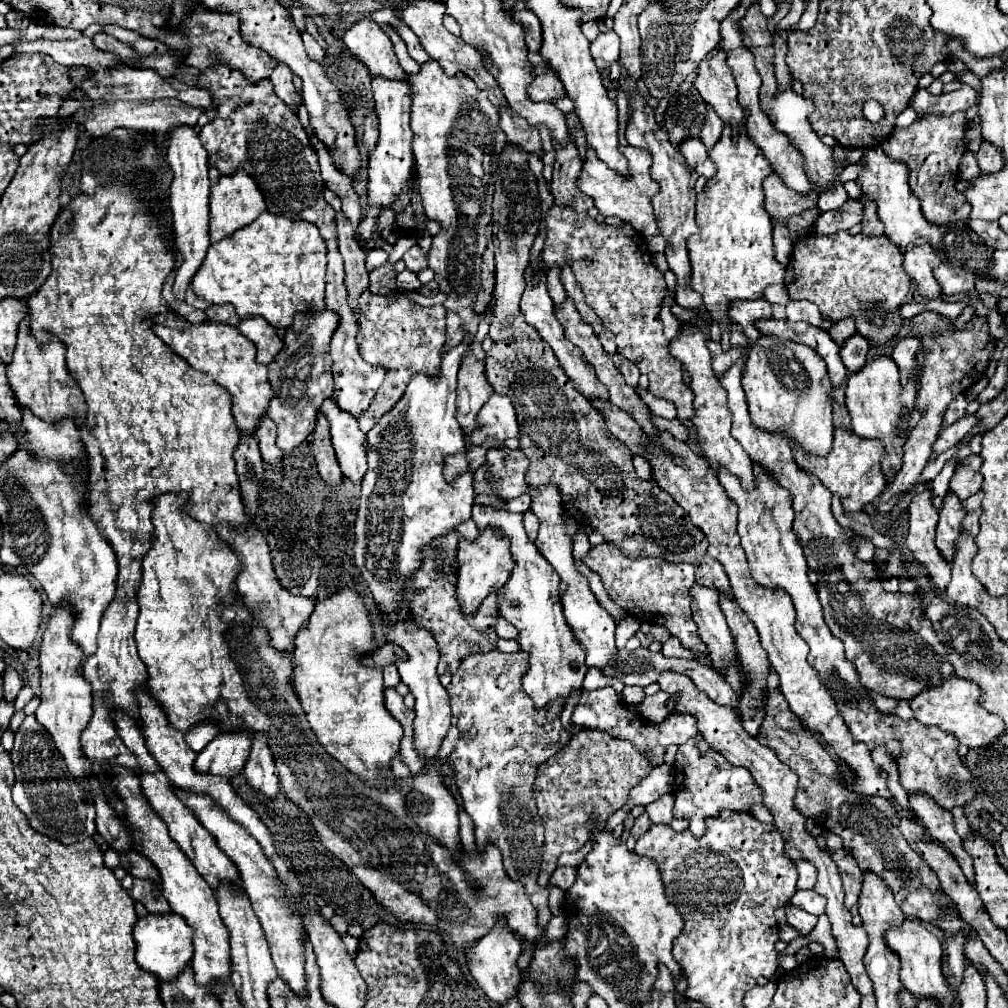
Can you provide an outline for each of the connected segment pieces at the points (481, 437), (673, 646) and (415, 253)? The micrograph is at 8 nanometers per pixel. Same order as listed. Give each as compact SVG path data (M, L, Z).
M493 392L489 400L483 404L483 408L477 414L477 424L469 440L475 446L481 446L487 438L495 440L507 440L507 438L517 438L519 436L519 424L515 416L515 408L509 400L509 396Z
M671 636L667 642L663 642L663 650L661 650L661 652L667 654L667 656L679 656L679 658L685 658L685 660L693 660L691 650L685 648L685 646L681 644L681 640L675 638L675 636Z
M413 246L413 248L409 248L409 250L405 252L403 262L405 262L405 268L407 268L407 270L411 270L411 272L419 274L421 270L425 270L425 268L427 268L429 258L427 258L427 254L425 254L419 246Z

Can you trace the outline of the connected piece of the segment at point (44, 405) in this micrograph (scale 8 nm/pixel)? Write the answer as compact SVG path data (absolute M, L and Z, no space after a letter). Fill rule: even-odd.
M27 306L25 318L19 324L17 346L15 346L13 362L7 364L7 376L9 376L11 390L17 396L17 402L21 406L27 406L39 418L47 422L55 422L63 416L69 416L69 418L83 416L81 390L75 386L75 382L71 382L71 376L67 374L67 368L65 368L65 346L63 342L59 342L55 334L49 334L49 340L45 344L37 342L37 338L29 328L29 306Z

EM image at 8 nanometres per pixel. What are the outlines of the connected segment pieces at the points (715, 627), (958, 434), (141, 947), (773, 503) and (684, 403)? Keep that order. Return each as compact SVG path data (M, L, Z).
M695 586L695 588L691 588L691 596L693 596L693 608L691 608L693 610L693 620L695 620L697 628L699 628L701 640L707 644L707 652L709 652L709 656L713 660L713 666L729 682L733 692L741 698L745 688L751 684L751 678L749 678L749 672L739 662L735 638L733 638L733 634L731 634L731 630L727 626L727 620L725 620L721 608L719 608L719 602L717 602L719 592L715 588L703 588L703 586L699 588L699 586Z
M969 414L969 416L961 418L961 420L957 420L955 424L951 424L949 428L945 428L945 430L939 434L939 438L935 440L933 450L941 454L941 452L945 452L947 448L955 446L955 444L961 442L979 422L981 422L981 420L979 420L975 414Z
M173 912L149 914L145 918L139 918L133 928L133 936L137 942L137 964L145 972L157 976L161 982L175 982L193 958L193 934L195 932L187 924L187 920Z
M759 466L755 468L759 490L751 490L751 494L739 490L739 482L735 482L733 474L723 474L723 470L719 470L717 476L727 496L739 506L737 532L741 536L741 546L747 554L753 580L769 590L785 590L793 598L797 610L795 628L799 636L809 644L809 664L819 672L821 682L827 684L853 740L863 740L871 750L885 746L891 758L897 762L901 786L907 794L923 792L945 810L953 810L955 806L967 806L969 802L973 802L973 798L977 796L973 776L957 754L959 740L951 732L943 732L937 726L923 726L917 720L905 722L895 714L885 714L877 710L873 698L869 696L869 690L859 684L859 674L855 666L845 658L843 642L839 642L839 638L835 638L825 624L817 590L809 582L807 560L791 530L791 494L775 486L775 482L771 482L771 478L767 478L767 474L759 470Z
M553 206L547 212L547 232L545 232L545 248L543 248L543 262L547 268L569 266L575 274L579 288L585 294L585 302L597 312L605 328L609 328L617 336L617 352L623 354L627 360L635 362L641 374L649 376L649 392L657 398L671 400L677 406L677 416L681 420L691 418L693 394L683 382L683 368L667 350L667 338L663 334L663 324L659 318L661 302L665 298L667 286L663 280L663 272L653 264L653 254L647 250L645 240L639 232L631 230L631 226L611 226L605 222L597 222L587 212L575 212L571 206Z

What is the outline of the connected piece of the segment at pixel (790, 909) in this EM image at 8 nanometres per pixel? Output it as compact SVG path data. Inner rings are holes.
M785 906L787 924L797 928L801 934L809 934L809 930L815 926L815 916L807 914L805 910L799 910L797 906Z

